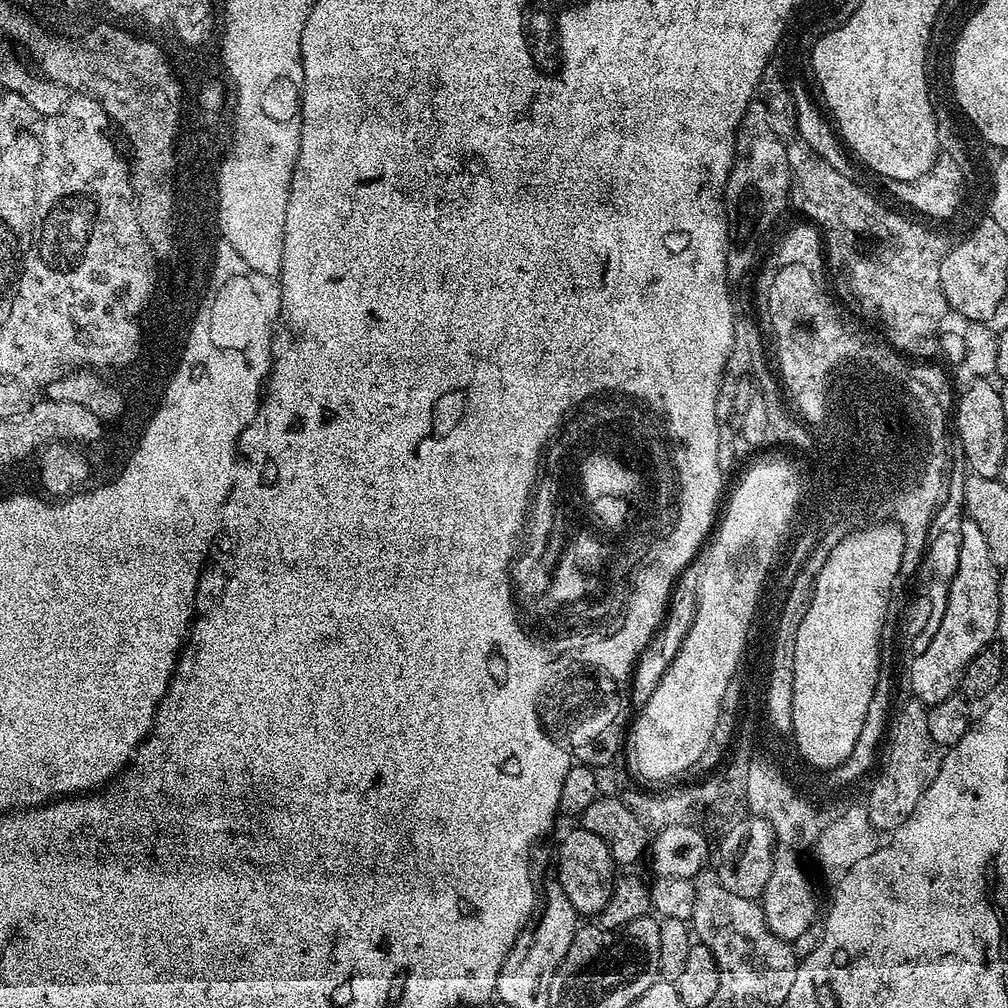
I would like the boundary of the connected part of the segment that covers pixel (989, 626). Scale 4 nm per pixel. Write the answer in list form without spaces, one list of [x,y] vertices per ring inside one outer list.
[[[961,520],[958,529],[962,534],[962,550],[958,550],[958,570],[943,601],[942,611],[935,625],[936,633],[927,637],[929,640],[924,652],[918,653],[908,668],[911,695],[921,700],[925,706],[957,695],[966,666],[970,666],[973,658],[996,640],[998,630],[1001,569],[997,568],[994,558],[990,558],[990,546],[986,546],[986,537],[973,520]]]

